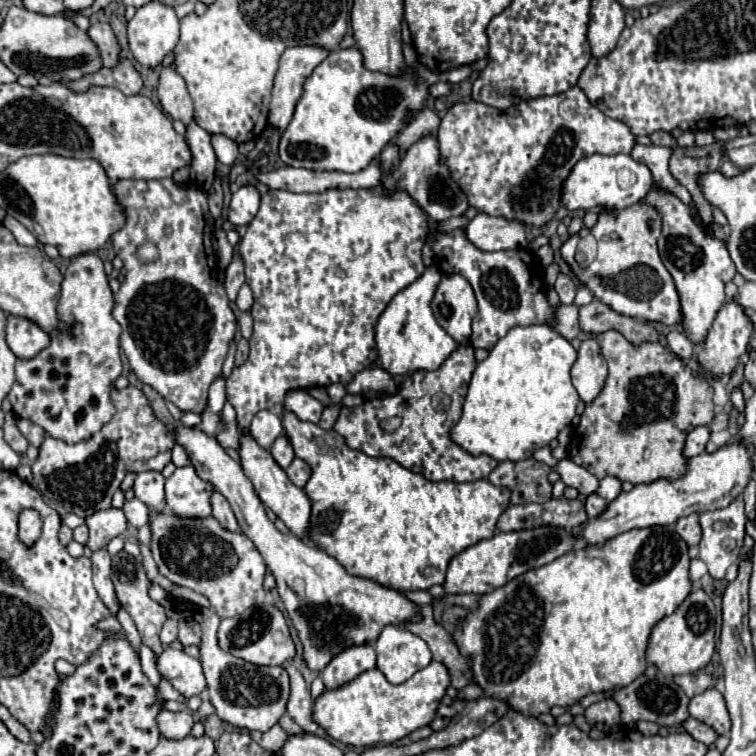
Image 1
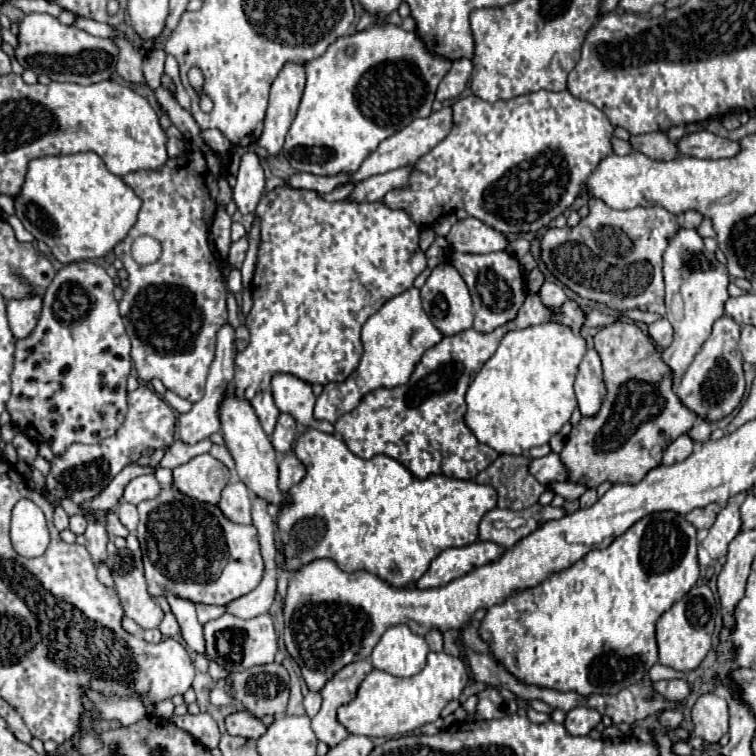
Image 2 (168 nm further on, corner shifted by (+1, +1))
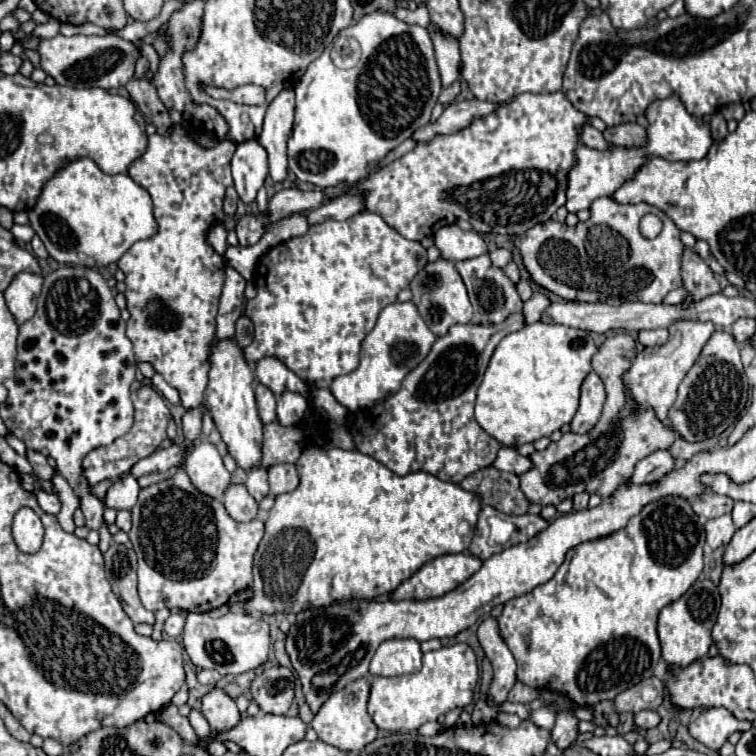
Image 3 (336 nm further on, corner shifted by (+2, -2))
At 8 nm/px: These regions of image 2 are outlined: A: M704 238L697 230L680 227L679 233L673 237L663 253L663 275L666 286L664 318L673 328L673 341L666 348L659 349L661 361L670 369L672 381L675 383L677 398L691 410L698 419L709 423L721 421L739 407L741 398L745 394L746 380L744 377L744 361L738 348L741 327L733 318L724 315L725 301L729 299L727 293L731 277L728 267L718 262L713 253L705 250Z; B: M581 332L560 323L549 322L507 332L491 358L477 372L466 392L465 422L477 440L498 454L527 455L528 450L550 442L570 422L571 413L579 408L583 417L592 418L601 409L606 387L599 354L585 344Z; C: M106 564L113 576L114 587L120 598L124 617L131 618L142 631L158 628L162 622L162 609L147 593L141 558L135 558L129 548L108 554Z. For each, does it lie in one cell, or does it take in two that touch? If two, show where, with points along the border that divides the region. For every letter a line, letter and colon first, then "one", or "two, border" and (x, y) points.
A: two, border (724, 315), (711, 326), (711, 331), (702, 343), (700, 350), (676, 382)
B: two, border (589, 346), (580, 361), (573, 380), (573, 390), (578, 406)
C: one

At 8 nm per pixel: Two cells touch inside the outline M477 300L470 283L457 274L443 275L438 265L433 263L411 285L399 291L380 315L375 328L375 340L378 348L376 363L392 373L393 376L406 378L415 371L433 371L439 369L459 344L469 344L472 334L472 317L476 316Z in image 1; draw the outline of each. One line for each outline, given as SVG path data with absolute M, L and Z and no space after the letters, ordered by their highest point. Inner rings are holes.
M436 263L428 266L416 281L391 299L378 319L375 328L378 358L375 362L393 376L406 378L415 371L439 369L459 347L457 340L438 325L431 309L432 299L442 276L444 275Z
M457 274L442 276L431 309L438 325L458 344L469 344L477 300L470 283Z

